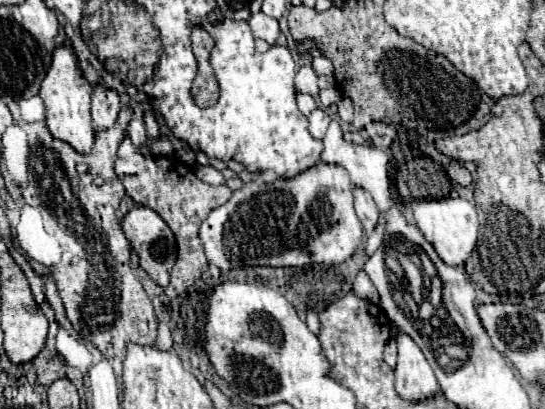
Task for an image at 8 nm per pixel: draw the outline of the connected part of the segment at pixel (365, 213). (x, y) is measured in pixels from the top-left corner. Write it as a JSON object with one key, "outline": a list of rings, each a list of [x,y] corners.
{"outline":[[[355,187],[353,197],[355,197],[357,217],[361,219],[365,231],[373,231],[375,225],[377,225],[377,219],[379,219],[379,209],[375,207],[375,201],[373,201],[371,195],[367,195],[367,191],[363,191],[361,187]]]}

